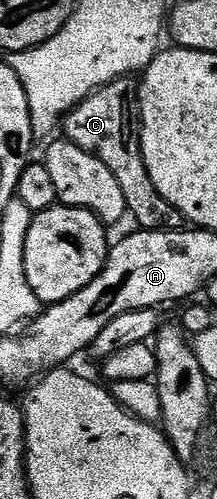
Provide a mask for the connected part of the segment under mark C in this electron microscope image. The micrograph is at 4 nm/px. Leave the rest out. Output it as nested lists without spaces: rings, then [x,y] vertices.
[[[135,80],[111,81],[106,87],[89,95],[64,116],[62,133],[67,140],[82,147],[82,151],[106,163],[110,175],[118,179],[118,187],[122,187],[122,195],[126,195],[126,207],[130,217],[137,221],[140,229],[185,228],[186,222],[182,211],[166,203],[166,199],[162,199],[162,195],[154,187],[154,179],[150,179],[150,171],[146,171],[140,146],[140,103]]]

